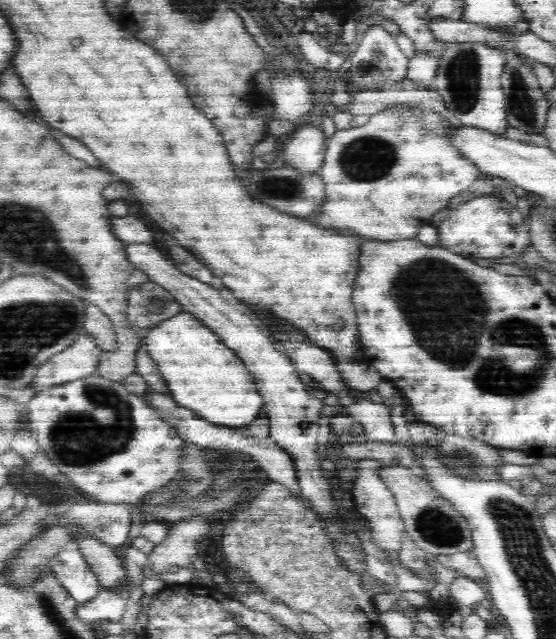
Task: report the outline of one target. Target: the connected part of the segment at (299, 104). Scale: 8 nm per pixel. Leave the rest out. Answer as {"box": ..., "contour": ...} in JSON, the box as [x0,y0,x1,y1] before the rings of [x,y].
{"box":[270,74,314,120],"contour":[[[295,74],[293,78],[276,78],[271,80],[273,95],[275,100],[271,101],[270,104],[274,106],[272,117],[277,120],[298,120],[301,116],[309,114],[313,108],[311,99],[314,94],[313,90],[302,76]]]}

